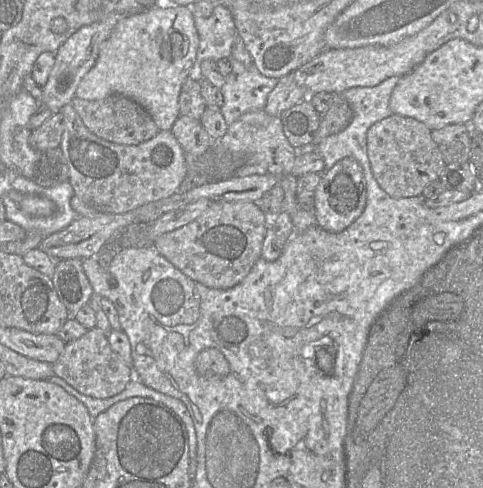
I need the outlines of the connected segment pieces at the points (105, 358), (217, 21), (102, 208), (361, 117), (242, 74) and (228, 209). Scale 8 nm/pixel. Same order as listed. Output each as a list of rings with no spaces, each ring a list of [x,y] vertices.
[[[94,327],[80,338],[65,342],[59,358],[52,363],[54,374],[61,377],[78,392],[93,398],[104,399],[122,392],[132,378],[134,371],[112,350],[107,333]]]
[[[222,3],[214,4],[213,12],[208,18],[197,15],[193,6],[194,4],[187,5],[194,16],[199,46],[196,62],[189,76],[200,82],[203,79],[201,62],[212,60],[217,63],[222,58],[232,56],[232,45],[237,34],[237,28],[231,12]]]
[[[72,103],[64,105],[58,113],[63,116],[64,131],[59,147],[69,169],[68,181],[75,195],[102,213],[123,214],[144,204],[170,197],[177,193],[187,176],[186,153],[171,130],[160,130],[155,137],[138,145],[123,145],[92,133],[84,125]]]
[[[392,76],[376,86],[353,87],[341,93],[353,111],[353,119],[343,131],[326,137],[315,146],[315,151],[312,151],[323,157],[323,174],[330,170],[337,161],[352,157],[359,162],[363,169],[364,177],[366,176],[366,170],[371,168],[367,152],[367,132],[373,124],[392,115],[390,97],[401,77]]]
[[[231,58],[231,63],[232,71],[225,77],[225,83],[221,88],[223,104],[220,108],[228,126],[245,113],[263,110],[269,93],[279,82],[277,78],[268,78],[262,75],[255,65],[246,67],[234,58]]]
[[[213,200],[196,220],[161,235],[153,247],[192,280],[209,288],[228,289],[240,283],[261,257],[269,221],[259,202]]]

